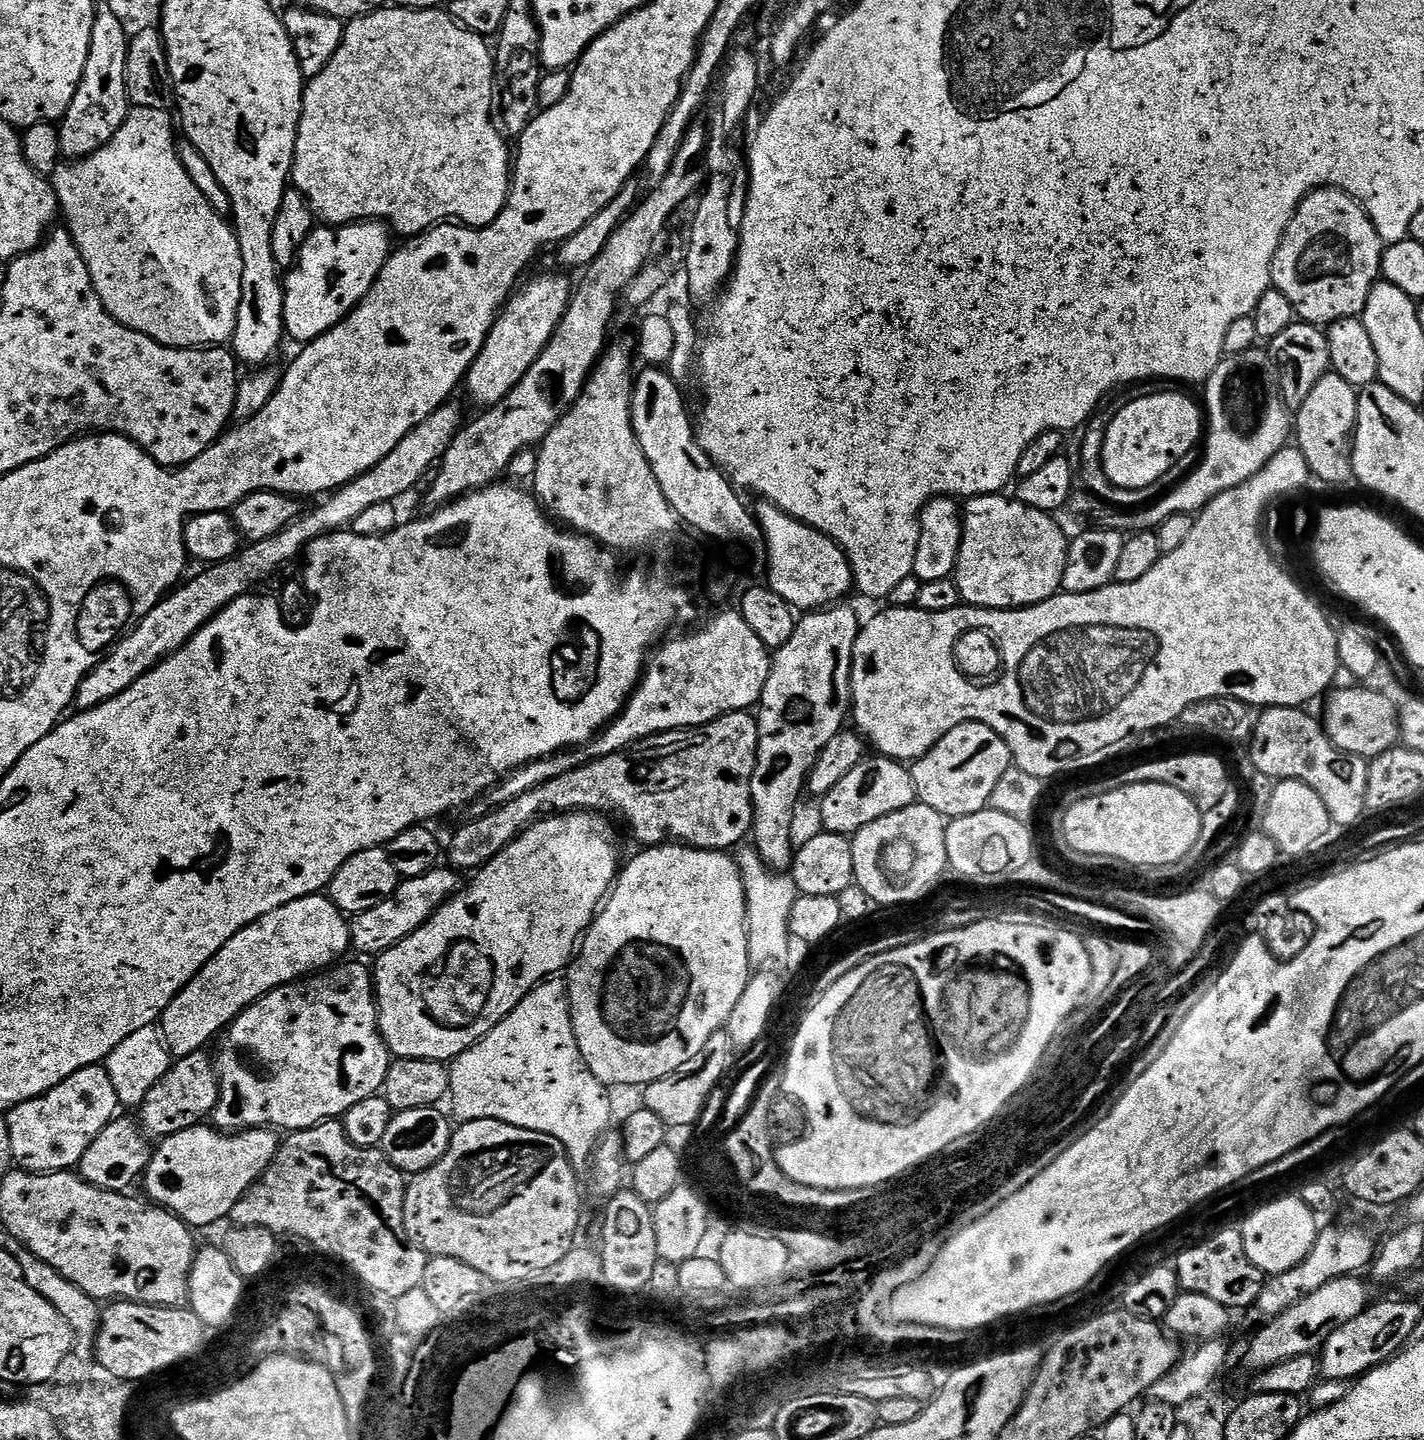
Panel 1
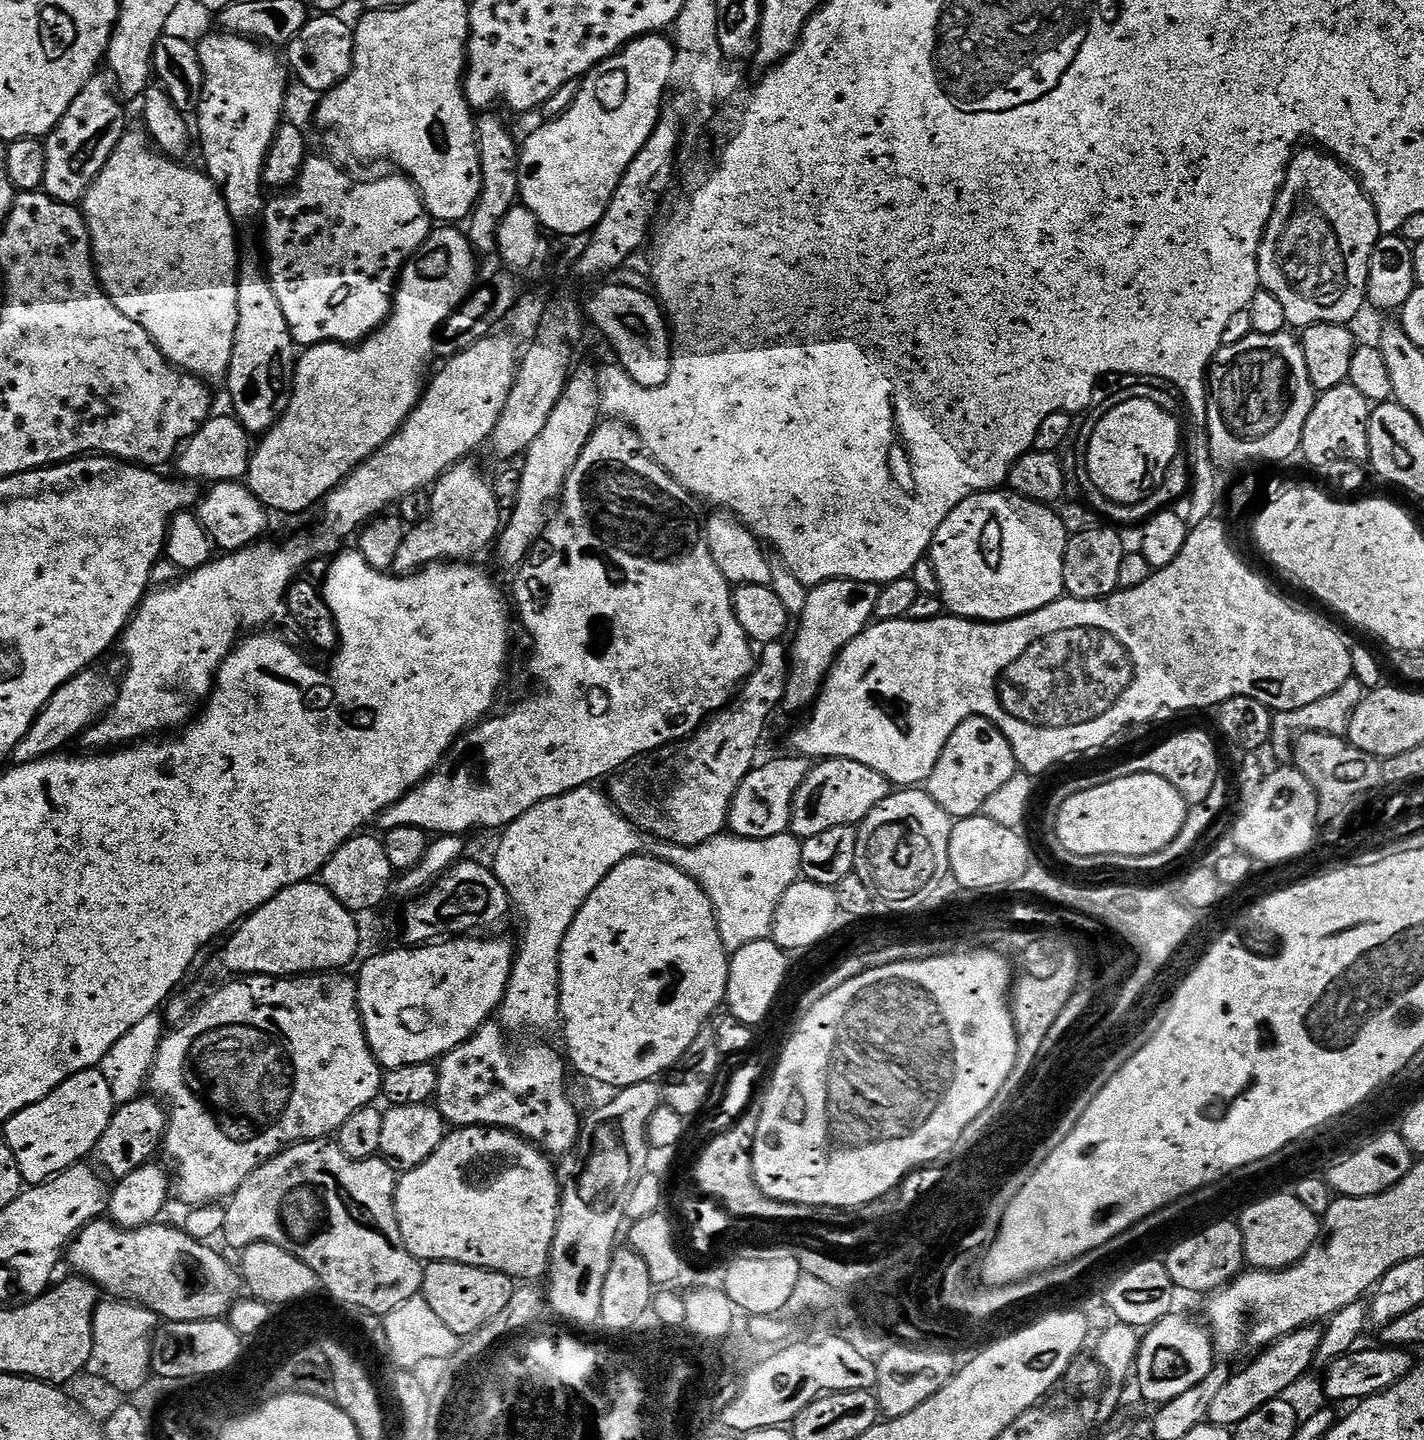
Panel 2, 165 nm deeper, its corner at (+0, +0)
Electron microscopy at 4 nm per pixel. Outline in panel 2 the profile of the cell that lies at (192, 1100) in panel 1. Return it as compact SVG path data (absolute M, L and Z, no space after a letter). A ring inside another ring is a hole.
M141 1095L140 1099L129 1104L121 1104L113 1111L102 1138L98 1138L96 1143L94 1157L96 1156L97 1161L95 1160L95 1163L113 1181L115 1181L114 1179L116 1179L116 1182L127 1181L130 1174L137 1172L143 1164L149 1163L155 1157L152 1155L156 1151L158 1153L161 1151L164 1135L167 1133L167 1107L159 1099L153 1098L151 1095Z

